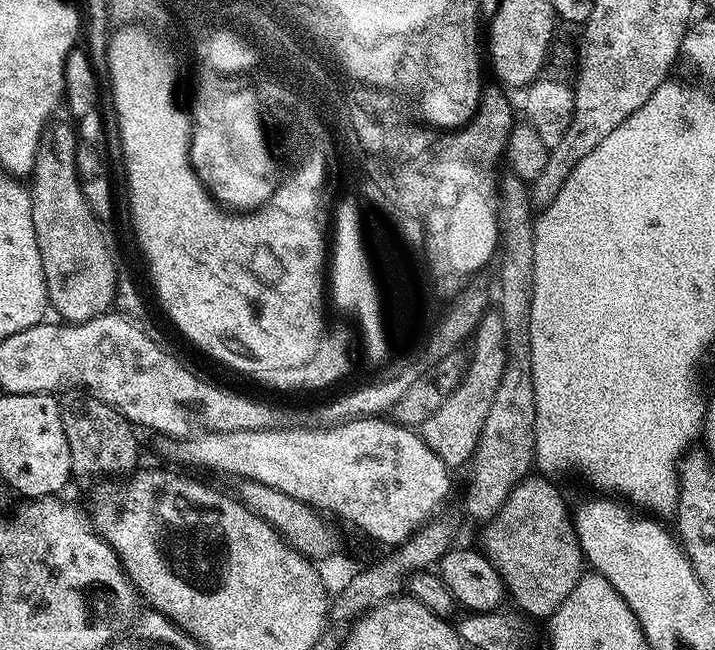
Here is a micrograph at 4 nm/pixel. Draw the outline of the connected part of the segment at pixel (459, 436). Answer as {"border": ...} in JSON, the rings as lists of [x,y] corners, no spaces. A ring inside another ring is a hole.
{"border":[[[492,310],[482,317],[476,331],[471,333],[472,357],[466,360],[464,376],[459,386],[426,418],[422,426],[422,438],[442,458],[442,462],[449,470],[463,469],[472,458],[472,451],[478,446],[482,426],[486,422],[486,414],[490,414],[490,402],[498,391],[502,381],[503,368],[507,364],[508,352],[505,348],[505,335],[502,318]]]}

